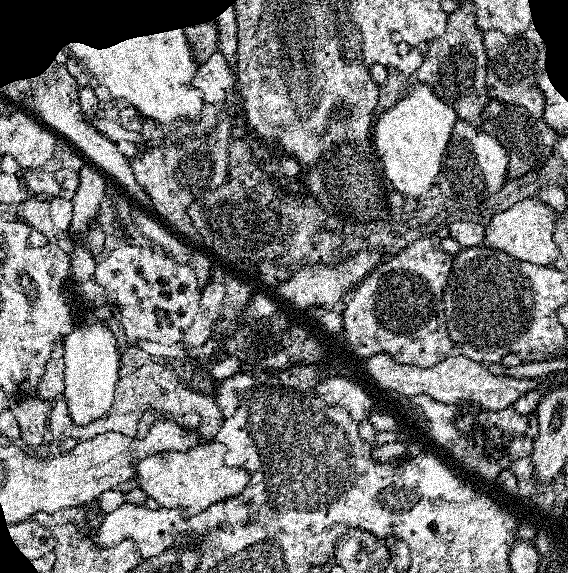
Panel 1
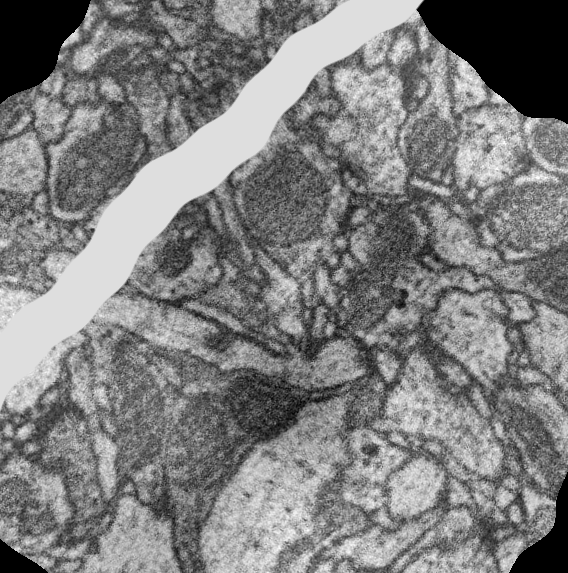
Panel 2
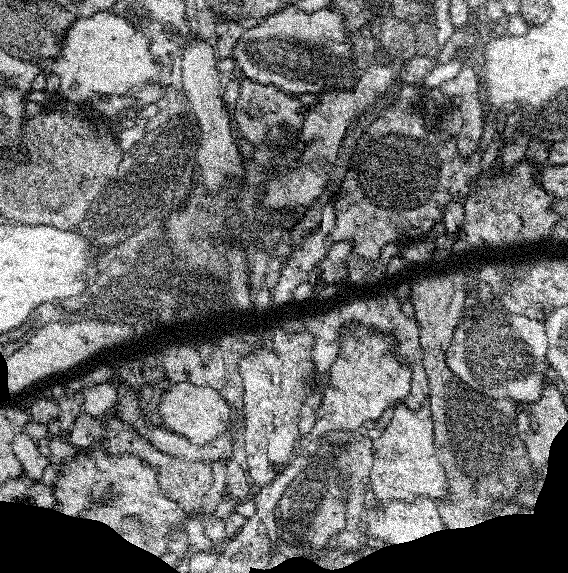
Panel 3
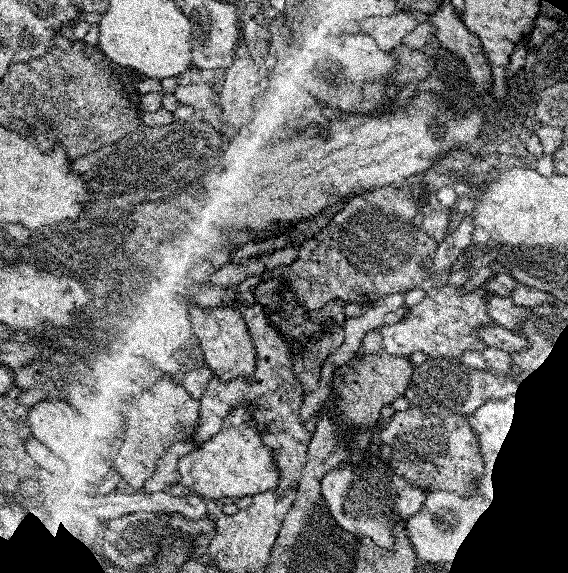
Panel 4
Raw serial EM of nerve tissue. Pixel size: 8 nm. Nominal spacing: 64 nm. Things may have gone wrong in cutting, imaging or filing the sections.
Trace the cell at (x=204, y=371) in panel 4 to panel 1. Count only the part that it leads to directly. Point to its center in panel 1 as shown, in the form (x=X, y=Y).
(x=226, y=395)

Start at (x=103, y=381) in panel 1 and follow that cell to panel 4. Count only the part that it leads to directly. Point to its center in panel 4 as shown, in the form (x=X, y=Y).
(x=55, y=425)

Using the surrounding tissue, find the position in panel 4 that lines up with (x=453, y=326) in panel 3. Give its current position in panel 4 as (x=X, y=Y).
(x=345, y=451)

